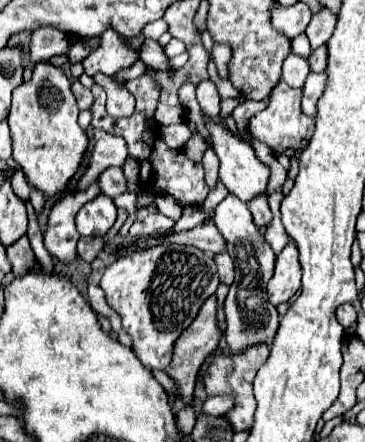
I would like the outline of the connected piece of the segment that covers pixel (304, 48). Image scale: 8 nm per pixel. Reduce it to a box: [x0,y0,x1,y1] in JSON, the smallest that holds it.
[291,33,311,57]

